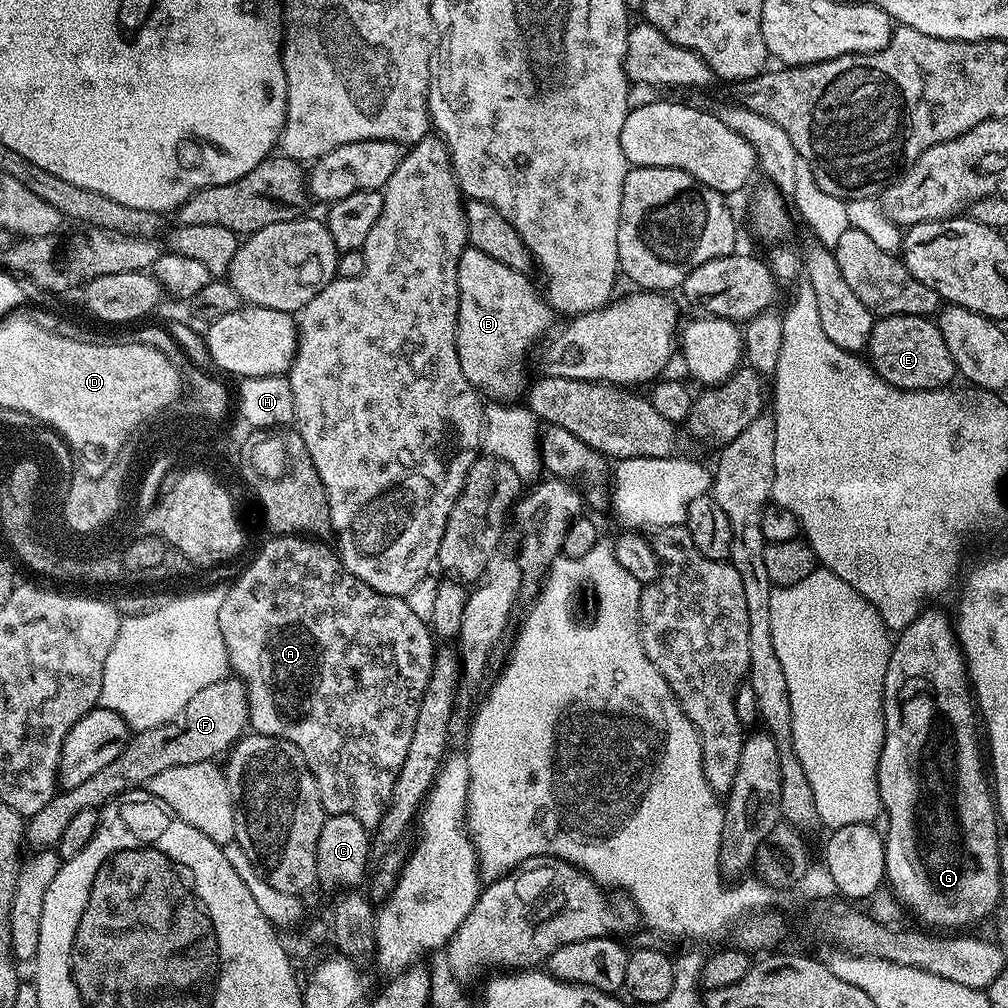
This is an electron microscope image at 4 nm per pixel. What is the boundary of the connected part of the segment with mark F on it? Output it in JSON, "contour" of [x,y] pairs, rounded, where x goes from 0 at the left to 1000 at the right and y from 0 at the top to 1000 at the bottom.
{"contour":[[[227,669],[212,677],[212,681],[196,685],[196,688],[192,688],[192,692],[185,696],[185,700],[172,714],[144,726],[134,727],[121,744],[121,748],[117,748],[117,752],[109,756],[109,760],[101,760],[97,768],[85,772],[85,776],[80,776],[77,780],[57,785],[56,790],[50,792],[50,796],[46,796],[42,804],[38,804],[38,808],[27,811],[24,818],[27,840],[32,843],[55,842],[66,816],[80,804],[98,804],[122,786],[146,779],[147,774],[161,764],[201,754],[213,755],[216,750],[221,751],[230,739],[243,729],[246,721],[246,689],[241,677],[233,670]]]}

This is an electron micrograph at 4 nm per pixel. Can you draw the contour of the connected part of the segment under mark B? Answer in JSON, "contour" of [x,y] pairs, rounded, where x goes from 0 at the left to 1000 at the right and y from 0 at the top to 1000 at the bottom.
{"contour":[[[467,244],[454,260],[454,363],[472,386],[492,399],[512,399],[521,392],[520,356],[549,324],[548,305],[524,276]]]}

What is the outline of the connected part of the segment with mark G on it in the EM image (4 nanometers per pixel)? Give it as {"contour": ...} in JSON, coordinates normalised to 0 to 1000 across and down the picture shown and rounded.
{"contour":[[[914,606],[912,613],[904,621],[888,632],[885,641],[885,652],[879,661],[879,677],[877,678],[877,735],[875,748],[871,752],[871,788],[876,813],[881,813],[881,818],[876,818],[877,846],[879,857],[877,872],[885,889],[894,898],[897,897],[925,923],[960,923],[963,917],[976,913],[984,904],[993,900],[991,841],[994,834],[993,818],[990,816],[990,807],[985,783],[982,781],[982,770],[978,765],[978,754],[974,749],[974,734],[968,731],[970,722],[970,703],[964,689],[964,680],[960,674],[960,660],[956,648],[952,645],[952,636],[948,633],[948,624],[943,610],[937,607]]]}

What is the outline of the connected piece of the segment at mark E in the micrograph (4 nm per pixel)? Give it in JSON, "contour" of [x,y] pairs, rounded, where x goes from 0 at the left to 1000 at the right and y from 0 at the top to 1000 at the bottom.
{"contour":[[[874,313],[865,322],[865,330],[861,336],[861,344],[859,346],[860,356],[865,362],[865,366],[869,368],[869,372],[877,376],[883,383],[888,385],[898,385],[899,387],[923,387],[924,385],[935,385],[943,382],[944,376],[949,376],[948,360],[946,355],[942,353],[942,346],[938,341],[938,335],[935,335],[933,330],[933,322],[928,316],[919,313]]]}

